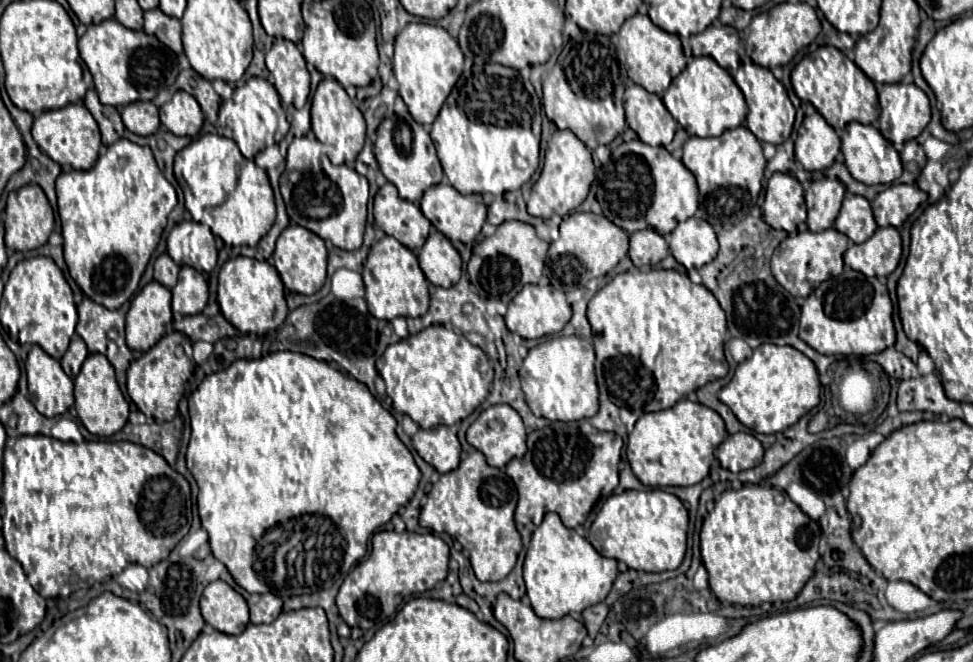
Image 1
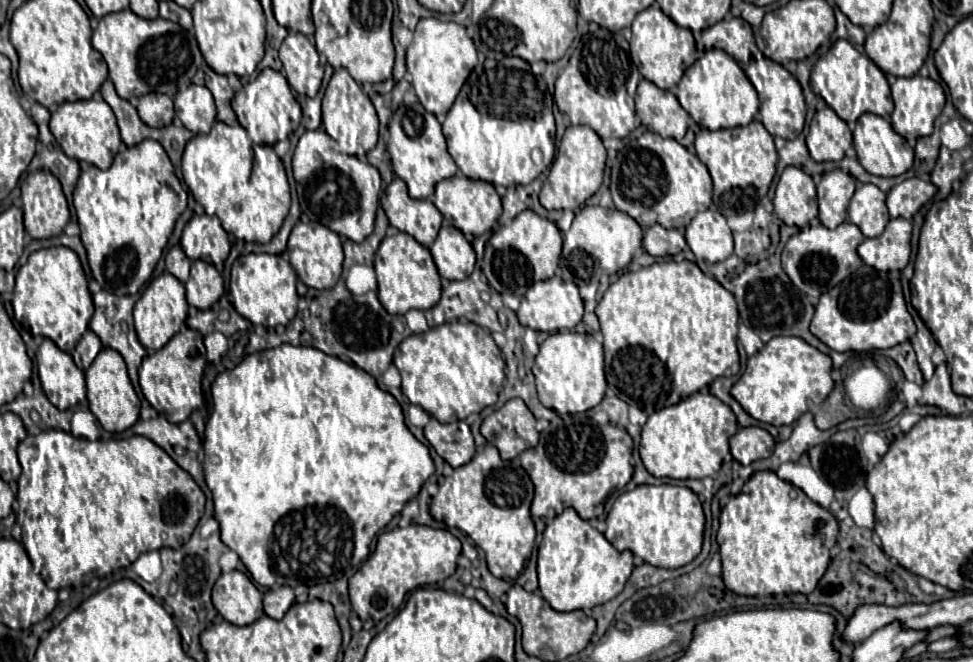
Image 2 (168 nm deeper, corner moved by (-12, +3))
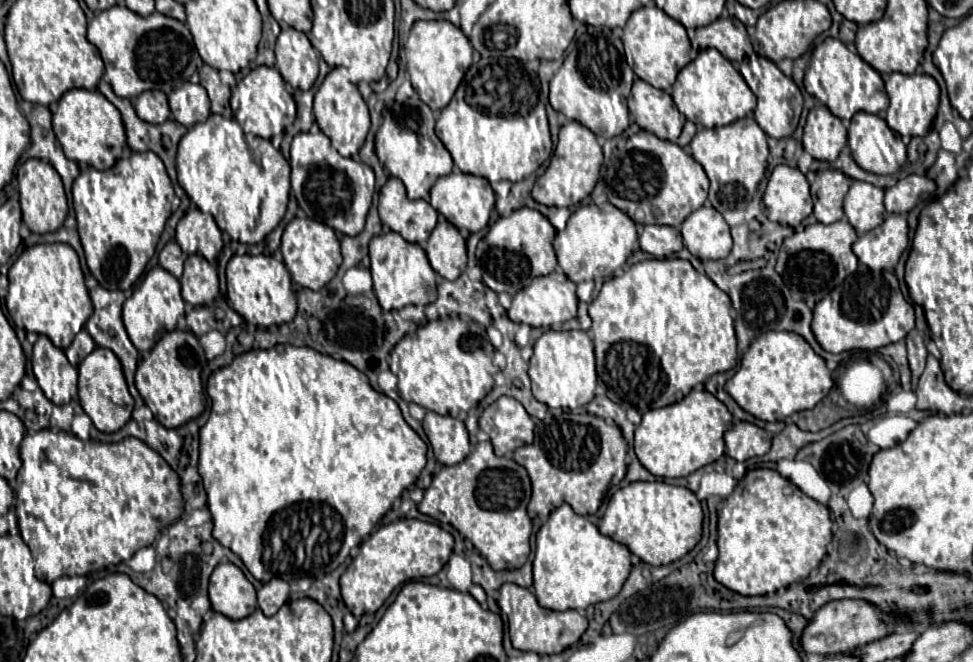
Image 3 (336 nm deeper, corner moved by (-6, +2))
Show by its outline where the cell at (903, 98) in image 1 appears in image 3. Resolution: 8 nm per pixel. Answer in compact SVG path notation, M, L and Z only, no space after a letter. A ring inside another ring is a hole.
M891 73L891 77L885 83L887 95L889 95L889 107L885 113L887 125L897 131L901 137L917 137L917 135L927 135L931 131L937 105L939 105L939 85L931 75L925 73Z

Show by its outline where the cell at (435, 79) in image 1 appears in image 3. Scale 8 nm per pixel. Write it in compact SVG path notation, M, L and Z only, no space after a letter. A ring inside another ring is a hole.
M416 21L405 43L405 57L407 57L407 73L411 77L411 85L417 91L417 95L421 95L421 101L429 103L433 111L443 109L455 95L463 75L471 67L471 55L473 55L473 47L469 39L451 21Z

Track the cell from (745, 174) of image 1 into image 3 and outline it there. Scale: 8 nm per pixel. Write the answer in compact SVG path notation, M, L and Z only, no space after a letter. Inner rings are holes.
M743 117L731 125L719 129L701 129L691 141L693 159L701 163L705 169L711 187L709 187L709 201L717 211L723 209L745 209L747 203L753 199L759 181L765 175L767 163L767 135L757 125L753 117Z

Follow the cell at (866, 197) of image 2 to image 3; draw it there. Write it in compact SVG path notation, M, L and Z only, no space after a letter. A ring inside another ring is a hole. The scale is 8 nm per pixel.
M853 181L845 195L845 217L859 235L881 225L885 219L883 189L865 181Z

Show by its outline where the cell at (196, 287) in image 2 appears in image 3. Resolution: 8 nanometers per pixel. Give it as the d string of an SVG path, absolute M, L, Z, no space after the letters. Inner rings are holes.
M201 255L187 257L185 271L179 281L183 299L191 305L209 305L219 293L217 269Z

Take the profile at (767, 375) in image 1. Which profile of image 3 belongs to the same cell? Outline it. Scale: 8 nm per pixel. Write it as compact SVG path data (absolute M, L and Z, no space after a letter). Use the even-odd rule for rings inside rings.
M767 331L759 335L745 351L739 371L725 383L725 391L741 409L763 421L783 421L797 411L813 409L831 387L833 379L825 359L801 335L789 331Z

